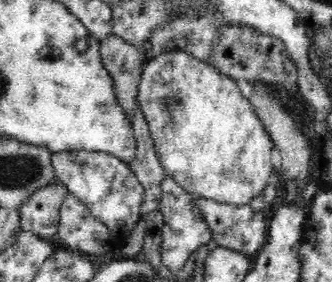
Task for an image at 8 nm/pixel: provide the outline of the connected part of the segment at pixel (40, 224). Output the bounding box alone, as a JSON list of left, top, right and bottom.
[22,181,68,243]

